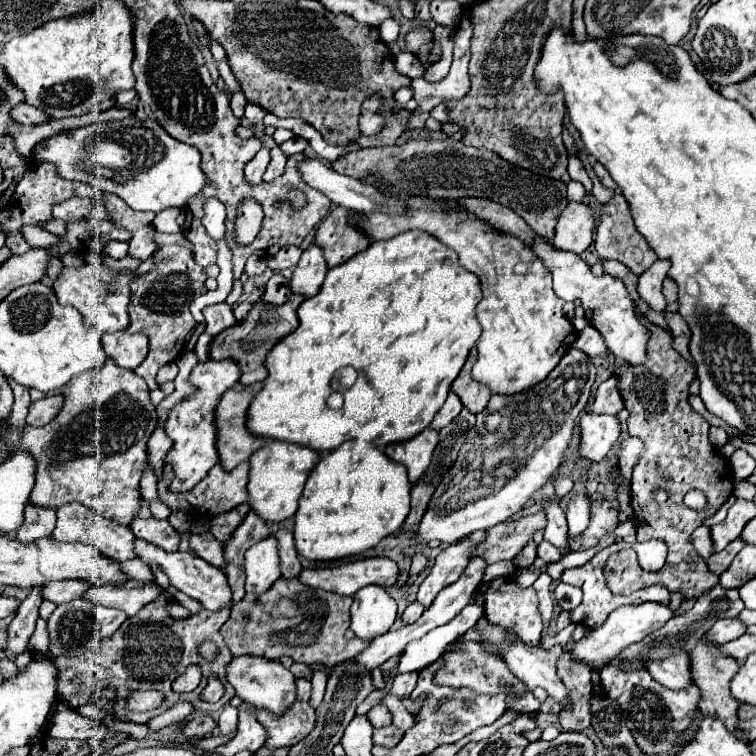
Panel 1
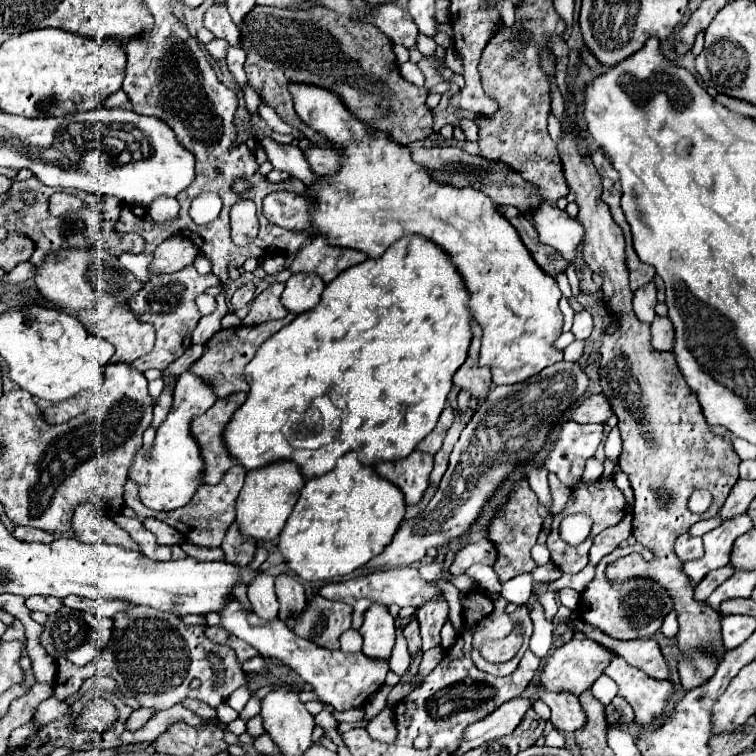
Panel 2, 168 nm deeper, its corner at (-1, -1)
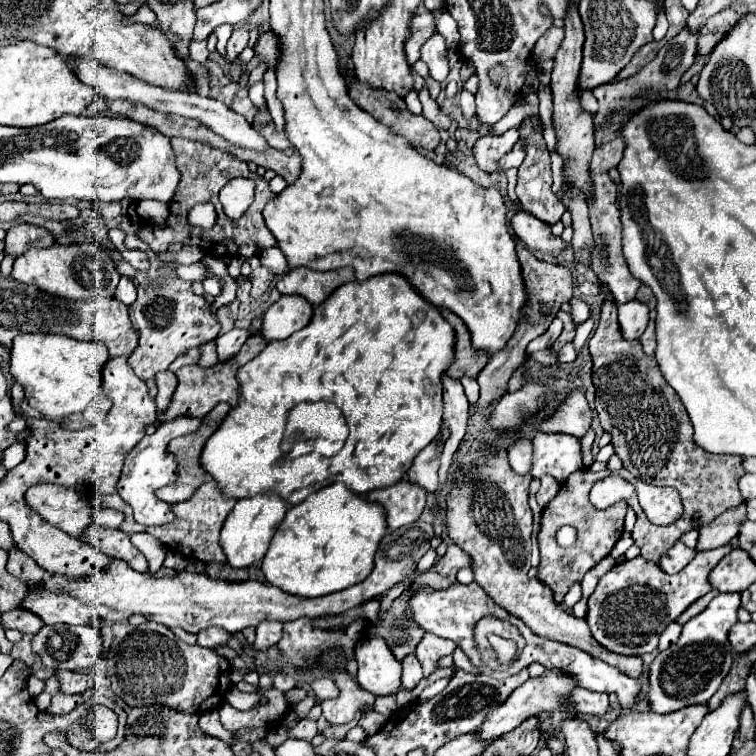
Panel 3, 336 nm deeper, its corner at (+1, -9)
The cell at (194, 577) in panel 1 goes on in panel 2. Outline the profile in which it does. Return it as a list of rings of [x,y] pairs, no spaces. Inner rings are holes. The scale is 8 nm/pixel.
[[[232,599],[232,603],[228,603],[228,607],[220,615],[222,627],[226,631],[250,643],[262,657],[276,657],[288,663],[306,683],[312,685],[318,699],[326,705],[332,705],[334,711],[342,713],[354,707],[362,707],[384,685],[388,663],[372,663],[372,659],[368,659],[362,653],[344,653],[318,647],[316,643],[298,637],[280,619],[276,619],[276,623],[264,623],[262,619],[256,619],[254,613],[242,611],[236,599]]]

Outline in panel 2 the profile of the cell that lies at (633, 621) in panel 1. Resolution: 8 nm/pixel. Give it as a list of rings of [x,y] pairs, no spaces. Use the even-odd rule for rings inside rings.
[[[572,639],[546,659],[546,665],[542,667],[542,673],[540,673],[540,681],[536,685],[546,691],[556,691],[556,693],[566,691],[578,697],[586,689],[590,689],[592,683],[604,673],[604,667],[608,665],[608,659],[612,657],[614,657],[612,653],[604,651],[604,647],[600,647],[598,643],[592,643],[590,639],[582,639],[582,641]]]

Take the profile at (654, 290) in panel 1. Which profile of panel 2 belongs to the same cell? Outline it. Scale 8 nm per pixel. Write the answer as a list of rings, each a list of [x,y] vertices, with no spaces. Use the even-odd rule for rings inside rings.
[[[648,283],[646,287],[640,287],[640,289],[634,291],[632,309],[634,309],[634,315],[640,321],[652,323],[652,319],[656,317],[654,305],[656,305],[656,287],[654,287],[654,283]]]

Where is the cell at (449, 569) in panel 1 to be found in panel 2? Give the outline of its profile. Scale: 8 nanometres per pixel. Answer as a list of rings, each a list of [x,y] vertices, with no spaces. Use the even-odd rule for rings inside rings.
[[[440,599],[440,603],[424,603],[418,611],[420,635],[422,635],[422,651],[440,645],[440,629],[448,621],[448,603]]]

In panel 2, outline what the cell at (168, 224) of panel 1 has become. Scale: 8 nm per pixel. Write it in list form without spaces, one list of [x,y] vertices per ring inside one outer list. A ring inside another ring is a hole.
[[[158,197],[146,209],[148,209],[150,217],[156,223],[160,223],[160,221],[172,221],[172,219],[176,219],[176,215],[180,211],[180,205],[178,205],[178,201],[174,197]]]

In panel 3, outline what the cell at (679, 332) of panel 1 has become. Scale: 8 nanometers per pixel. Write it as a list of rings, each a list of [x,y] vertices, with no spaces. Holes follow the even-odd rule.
[[[650,321],[650,325],[646,327],[644,335],[640,337],[640,343],[646,355],[654,356],[654,351],[656,351],[656,336],[655,336],[654,321]]]

